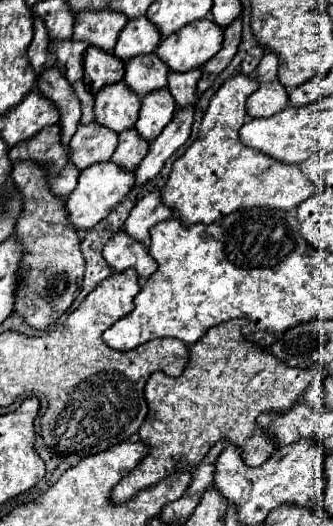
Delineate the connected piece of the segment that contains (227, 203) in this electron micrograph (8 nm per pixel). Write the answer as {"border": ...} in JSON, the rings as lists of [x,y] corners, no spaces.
{"border":[[[247,76],[229,78],[211,98],[199,126],[197,140],[173,162],[171,176],[163,188],[161,200],[171,208],[183,226],[213,224],[225,214],[245,208],[293,210],[305,202],[315,184],[299,170],[297,164],[281,164],[239,142],[239,128],[245,122],[245,102],[257,90],[257,80]]]}

